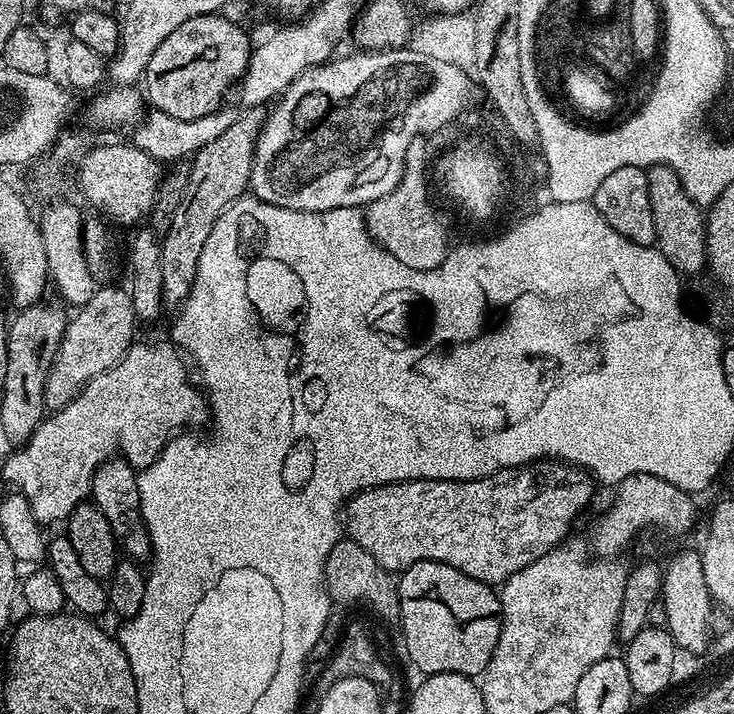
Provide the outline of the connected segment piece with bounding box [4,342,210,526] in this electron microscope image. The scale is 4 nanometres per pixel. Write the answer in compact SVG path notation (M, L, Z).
M134 342L126 350L126 354L120 359L117 364L110 366L110 370L106 370L102 374L98 374L91 382L85 386L84 389L73 398L71 402L64 408L61 408L59 412L53 412L45 415L44 421L41 422L34 430L34 434L28 439L26 444L19 445L15 449L16 452L8 461L4 464L4 476L13 484L11 486L17 493L25 496L26 501L30 504L30 510L33 511L34 518L41 526L47 526L47 524L56 524L59 522L67 521L68 515L76 509L79 504L85 503L89 499L92 490L92 479L96 473L97 468L100 465L105 464L110 459L113 459L119 454L123 459L128 461L131 468L137 470L143 470L151 466L152 463L158 458L158 454L162 454L162 450L167 446L168 441L173 436L177 435L187 424L204 424L207 425L210 420L210 409L208 407L208 401L201 389L197 387L192 380L188 377L188 368L185 357L182 355L179 348L171 342L165 342L165 344L140 344L141 342Z

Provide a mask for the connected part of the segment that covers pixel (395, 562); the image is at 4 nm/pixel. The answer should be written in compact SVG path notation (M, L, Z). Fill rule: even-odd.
M536 462L531 466L500 468L494 474L477 480L402 480L399 484L383 484L377 488L365 488L364 491L359 492L345 504L342 520L350 539L358 542L358 546L362 546L362 550L366 550L366 554L370 554L370 558L374 558L374 562L378 562L378 566L382 566L387 572L399 574L404 569L414 566L414 562L433 560L454 566L454 570L462 570L462 574L470 574L470 578L478 578L478 582L483 584L499 586L510 578L510 574L518 574L522 566L530 566L530 562L542 558L542 554L546 554L557 544L564 543L571 533L568 531L571 530L572 523L583 514L584 507L592 500L592 484L594 485L593 477L583 468L563 462Z

